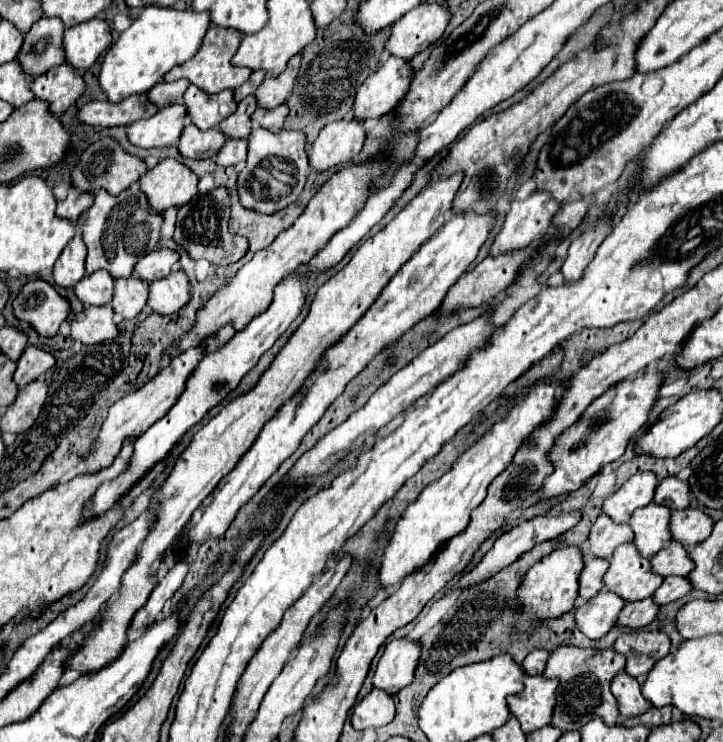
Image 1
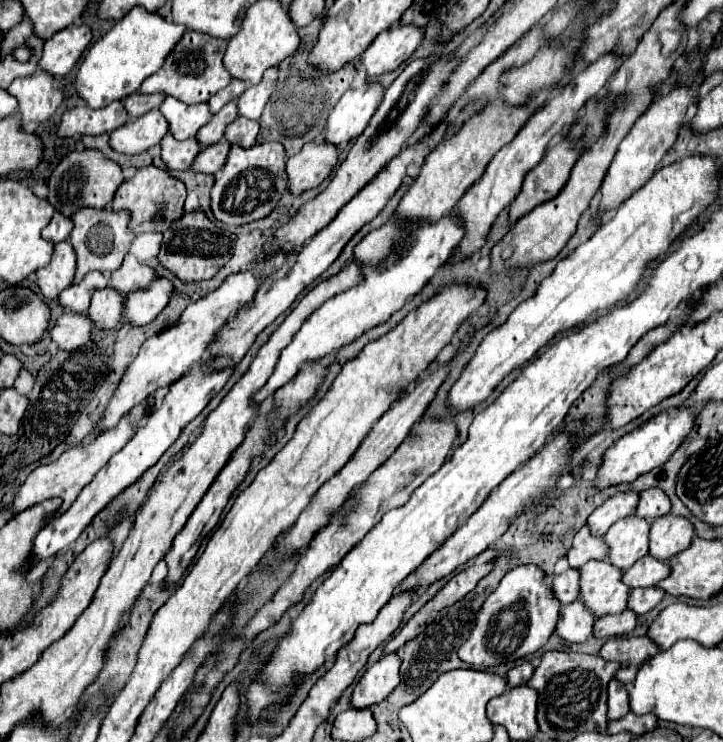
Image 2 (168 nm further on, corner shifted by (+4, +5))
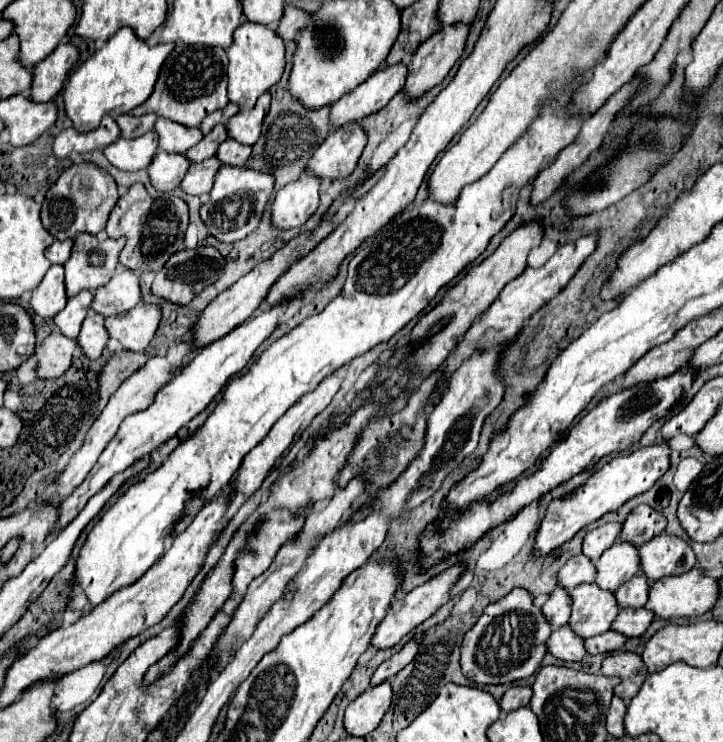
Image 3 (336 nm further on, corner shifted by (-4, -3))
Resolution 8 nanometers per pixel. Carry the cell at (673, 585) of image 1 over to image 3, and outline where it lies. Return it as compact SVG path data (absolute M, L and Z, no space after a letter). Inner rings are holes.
M644 607L634 609L634 611L632 609L622 609L618 613L618 617L614 619L610 629L632 639L632 637L640 637L648 629L652 619L654 619L652 613L648 613Z

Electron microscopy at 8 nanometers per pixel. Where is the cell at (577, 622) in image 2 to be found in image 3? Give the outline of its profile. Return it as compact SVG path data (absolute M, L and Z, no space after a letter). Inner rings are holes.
M564 625L564 629L554 629L546 641L546 647L550 655L562 661L582 661L586 655L584 641L580 641L580 637L576 637L568 625Z

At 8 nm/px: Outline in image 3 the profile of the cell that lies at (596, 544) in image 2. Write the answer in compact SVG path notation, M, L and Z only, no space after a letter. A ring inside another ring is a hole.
M582 553L572 557L556 575L558 585L564 589L574 589L576 585L582 583L592 583L592 577L594 577L592 561L588 561Z

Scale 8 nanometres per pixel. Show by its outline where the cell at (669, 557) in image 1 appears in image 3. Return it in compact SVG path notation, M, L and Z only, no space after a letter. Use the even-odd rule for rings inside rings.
M634 575L630 581L626 581L620 589L614 591L616 603L622 609L638 609L644 607L644 601L648 599L648 581L644 581L642 575Z

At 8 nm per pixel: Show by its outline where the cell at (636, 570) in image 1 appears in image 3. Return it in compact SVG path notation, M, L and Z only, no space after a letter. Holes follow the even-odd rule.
M578 585L568 591L572 599L572 615L570 615L570 629L582 637L594 637L606 633L620 613L616 601L612 601L612 593L596 589L596 585Z

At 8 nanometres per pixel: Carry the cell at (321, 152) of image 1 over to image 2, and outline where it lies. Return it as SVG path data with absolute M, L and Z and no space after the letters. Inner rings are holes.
M312 139L308 141L302 151L288 159L286 173L288 173L288 191L302 193L306 189L318 187L336 167L340 157L340 149L328 141Z

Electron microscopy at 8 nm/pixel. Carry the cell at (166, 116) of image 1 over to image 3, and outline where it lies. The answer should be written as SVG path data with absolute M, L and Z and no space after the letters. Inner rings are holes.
M146 133L136 139L118 139L104 149L106 159L120 171L146 169L156 155L156 133Z

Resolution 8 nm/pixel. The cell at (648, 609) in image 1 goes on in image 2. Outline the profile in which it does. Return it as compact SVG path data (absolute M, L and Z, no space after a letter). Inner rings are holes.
M630 609L618 615L604 615L594 625L596 637L618 637L618 635L630 635L636 627L638 615Z

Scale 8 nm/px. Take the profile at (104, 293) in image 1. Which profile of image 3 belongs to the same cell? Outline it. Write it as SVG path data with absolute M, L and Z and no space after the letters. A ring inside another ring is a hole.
M82 291L76 297L72 297L66 303L66 307L54 317L54 323L56 323L56 327L60 329L62 335L66 335L70 339L76 339L78 337L80 325L82 325L86 313L90 311L88 309L90 301L92 301L92 291Z

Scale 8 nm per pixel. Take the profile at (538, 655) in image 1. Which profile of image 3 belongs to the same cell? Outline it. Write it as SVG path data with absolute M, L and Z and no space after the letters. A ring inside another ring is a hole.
M510 687L504 693L504 697L500 699L500 709L502 709L502 713L510 713L510 711L516 711L520 707L526 707L530 697L532 697L530 687Z

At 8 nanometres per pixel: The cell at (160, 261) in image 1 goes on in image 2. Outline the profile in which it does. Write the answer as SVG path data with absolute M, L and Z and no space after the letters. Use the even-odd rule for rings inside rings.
M128 255L122 263L122 267L114 273L108 275L110 277L110 285L120 289L120 293L130 293L132 289L144 289L148 287L154 277L156 271L144 263L140 263L134 255Z

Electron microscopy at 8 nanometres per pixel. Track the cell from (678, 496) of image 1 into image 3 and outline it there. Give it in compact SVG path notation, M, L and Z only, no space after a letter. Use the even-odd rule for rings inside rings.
M646 503L632 509L632 513L626 515L620 531L620 541L632 543L636 547L644 545L652 537L660 535L666 527L666 517L658 513L656 509L648 507Z

